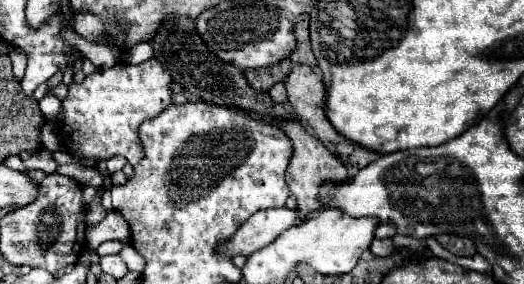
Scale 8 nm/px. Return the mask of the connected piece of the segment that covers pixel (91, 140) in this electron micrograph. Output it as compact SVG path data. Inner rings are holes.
M154 58L138 66L116 64L108 70L96 70L82 84L72 82L68 98L62 102L66 118L60 128L60 138L66 144L66 152L84 158L84 166L96 166L116 154L136 166L144 158L138 128L144 120L160 116L174 104L170 82L172 76Z

